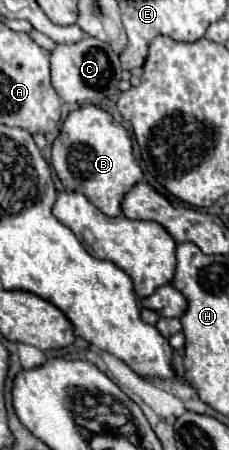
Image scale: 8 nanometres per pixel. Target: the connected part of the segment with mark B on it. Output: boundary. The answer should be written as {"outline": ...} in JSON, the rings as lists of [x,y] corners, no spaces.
{"outline":[[[83,105],[67,115],[67,119],[63,121],[61,131],[51,147],[51,165],[57,173],[57,177],[61,179],[61,183],[65,185],[65,189],[83,193],[99,211],[103,211],[109,217],[121,215],[119,205],[121,205],[123,195],[135,183],[139,183],[143,179],[143,171],[133,155],[133,143],[131,143],[129,131],[121,123],[117,123],[105,109],[101,109],[97,105]]]}

